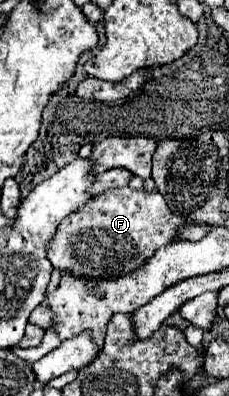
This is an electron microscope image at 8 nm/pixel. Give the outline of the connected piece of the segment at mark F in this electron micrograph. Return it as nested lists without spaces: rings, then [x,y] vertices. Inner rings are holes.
[[[115,187],[115,189],[109,189],[105,193],[99,193],[95,197],[91,197],[81,209],[73,211],[71,215],[67,215],[59,227],[57,227],[57,233],[53,237],[53,241],[47,245],[47,259],[51,261],[53,267],[57,267],[61,273],[69,271],[69,273],[87,273],[87,277],[119,277],[119,273],[131,273],[131,269],[143,265],[143,261],[147,261],[147,257],[151,257],[151,253],[155,253],[155,249],[163,247],[163,245],[169,245],[173,243],[173,237],[183,229],[183,221],[179,221],[179,217],[175,217],[169,209],[167,209],[167,203],[163,201],[161,193],[157,191],[147,191],[147,189],[131,189],[131,187]]]

